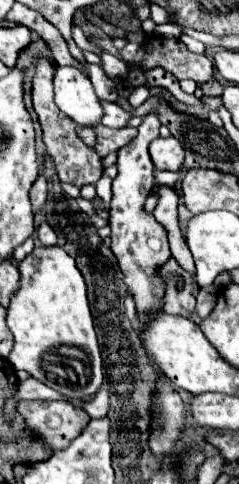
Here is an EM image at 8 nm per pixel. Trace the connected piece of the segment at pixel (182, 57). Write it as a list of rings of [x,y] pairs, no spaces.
[[[152,38],[146,44],[148,56],[142,60],[142,68],[162,66],[178,80],[192,78],[198,84],[212,78],[212,62],[206,54],[190,52],[180,40],[166,40],[166,38]]]

